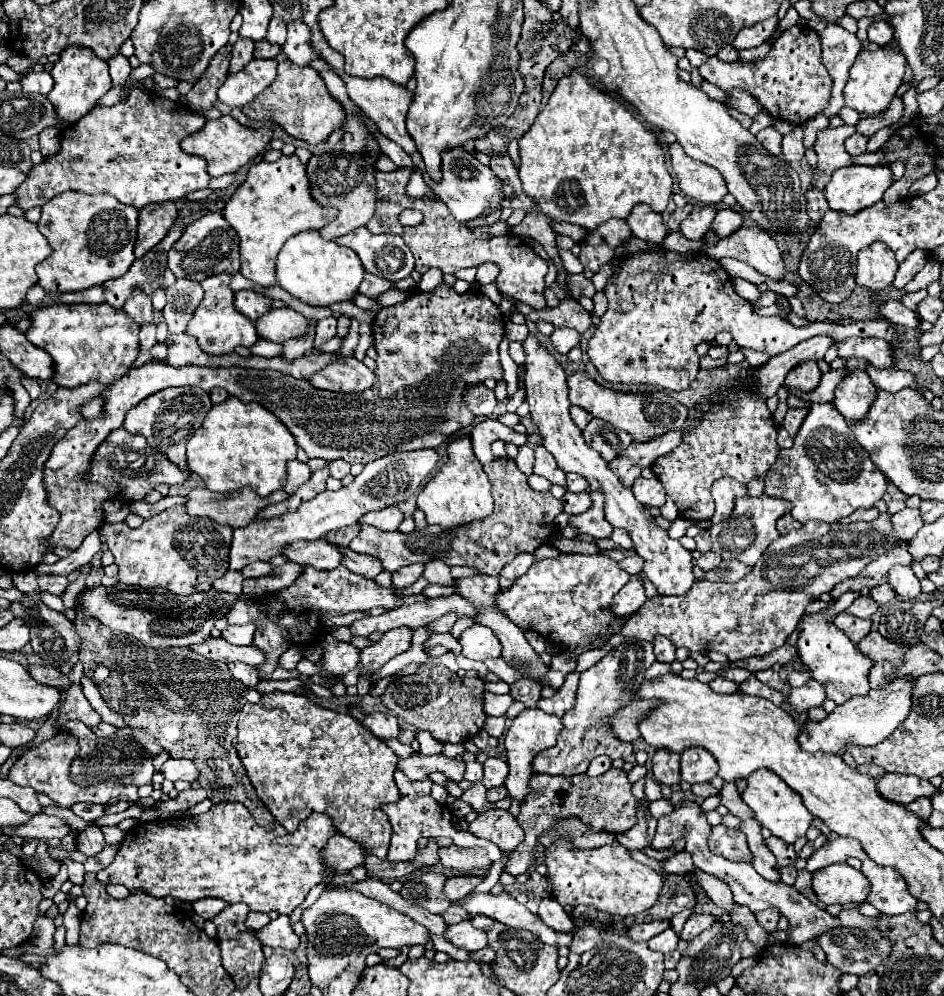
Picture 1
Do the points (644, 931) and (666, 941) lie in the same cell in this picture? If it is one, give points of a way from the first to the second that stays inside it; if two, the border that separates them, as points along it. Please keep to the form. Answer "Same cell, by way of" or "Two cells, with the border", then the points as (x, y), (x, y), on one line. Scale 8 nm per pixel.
Two cells, with the border (647, 942), (650, 939), (653, 939), (656, 935), (658, 935), (658, 933), (662, 933), (662, 931), (671, 928)

